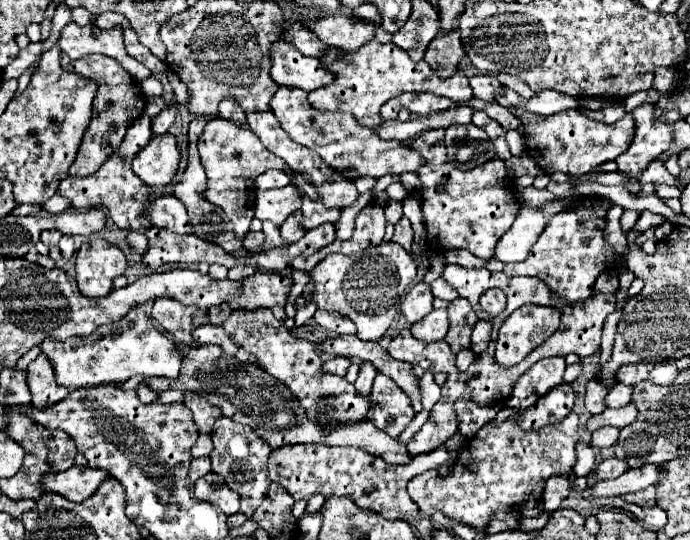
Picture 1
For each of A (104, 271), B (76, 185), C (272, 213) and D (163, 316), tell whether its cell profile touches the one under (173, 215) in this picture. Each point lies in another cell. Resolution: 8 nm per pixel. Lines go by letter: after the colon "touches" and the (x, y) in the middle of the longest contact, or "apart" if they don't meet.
A: apart
B: touches (145, 210)
C: apart
D: apart

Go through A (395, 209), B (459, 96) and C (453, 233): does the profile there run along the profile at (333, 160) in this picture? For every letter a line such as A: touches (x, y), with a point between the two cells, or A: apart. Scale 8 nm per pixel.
A: apart
B: touches (336, 111)
C: touches (420, 156)

